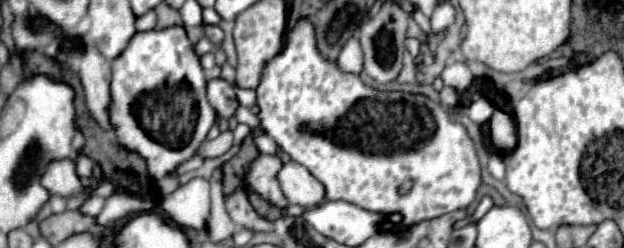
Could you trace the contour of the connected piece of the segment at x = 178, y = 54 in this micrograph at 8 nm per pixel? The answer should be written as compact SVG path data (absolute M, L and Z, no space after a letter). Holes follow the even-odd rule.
M168 27L136 33L128 47L112 61L112 101L110 101L110 127L116 133L118 143L142 155L148 163L148 171L154 179L160 179L172 173L178 165L188 161L198 153L200 143L206 139L210 127L216 123L216 113L220 117L232 117L238 107L236 93L232 85L224 79L208 81L208 99L206 99L206 79L200 65L200 59L194 53L194 45L188 41L184 27ZM186 83L186 105L178 105L174 109L174 117L182 113L182 121L170 121L166 129L162 129L162 117L146 115L146 111L136 113L134 101L146 93L146 89L154 89L148 93L162 93L162 85L180 85ZM192 89L192 93L190 93ZM216 109L216 111L214 111Z

